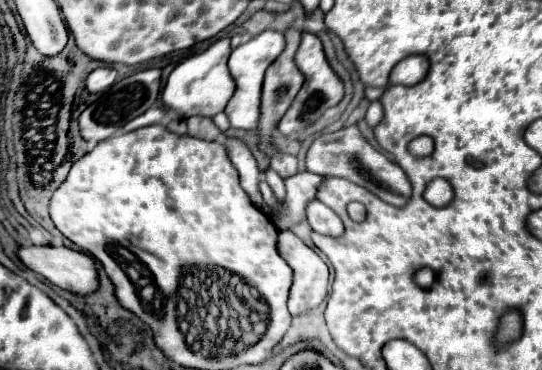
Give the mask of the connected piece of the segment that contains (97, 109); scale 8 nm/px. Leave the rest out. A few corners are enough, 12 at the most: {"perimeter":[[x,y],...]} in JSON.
{"perimeter":[[160,69],[114,83],[78,117],[82,139],[104,141],[160,95]]}

